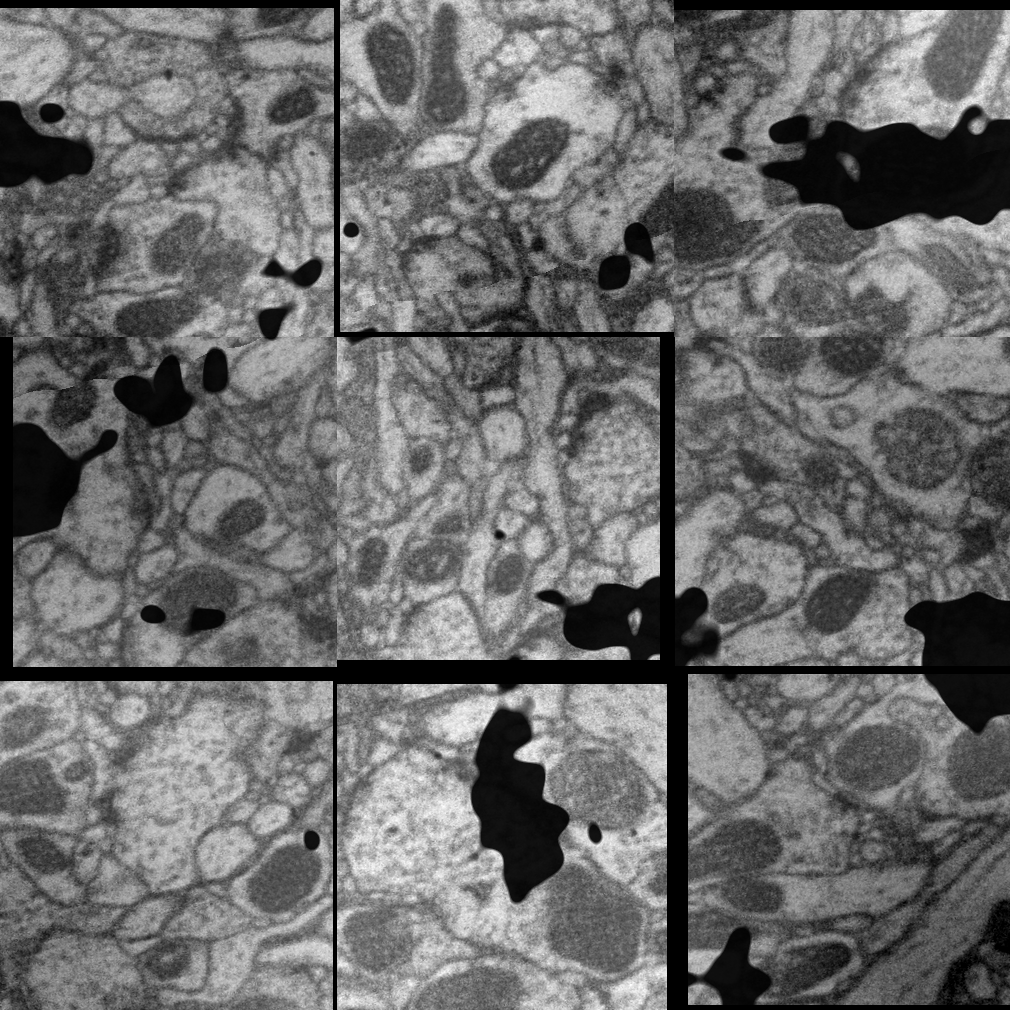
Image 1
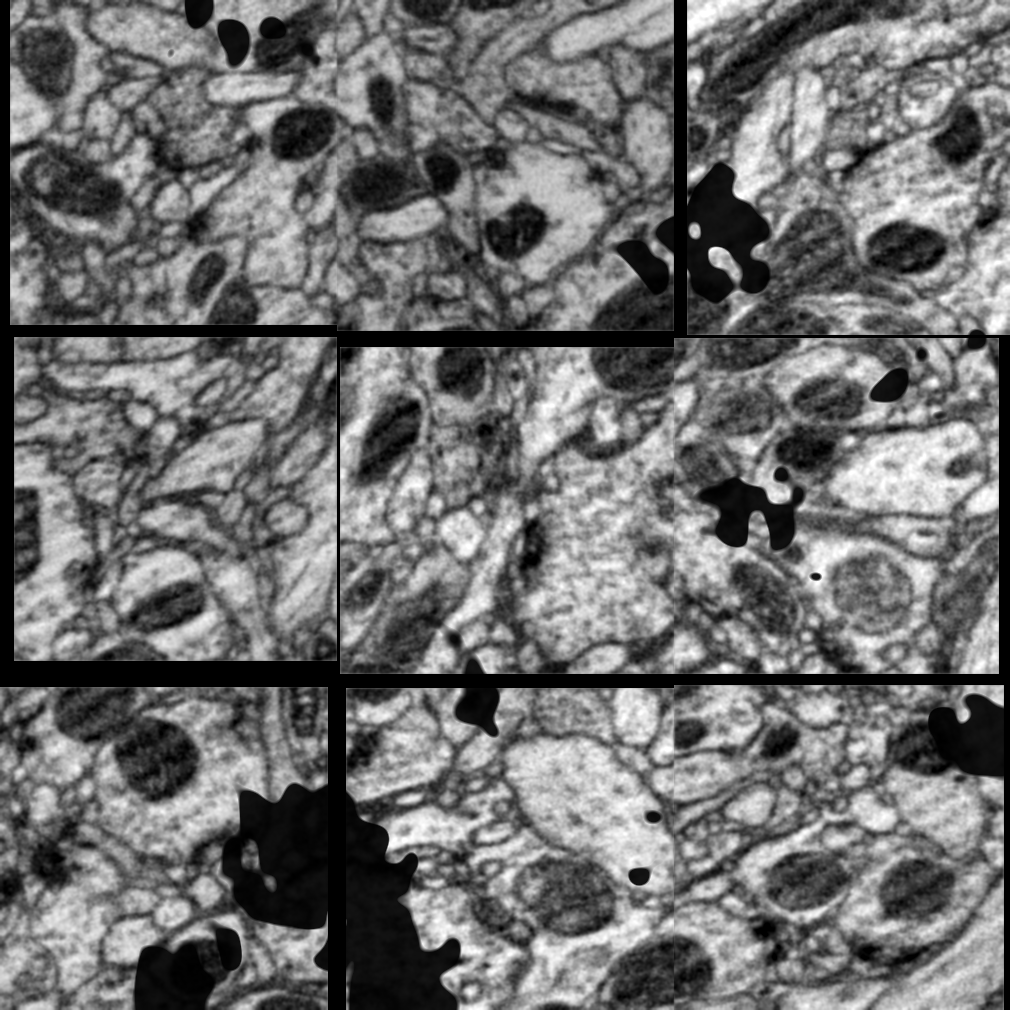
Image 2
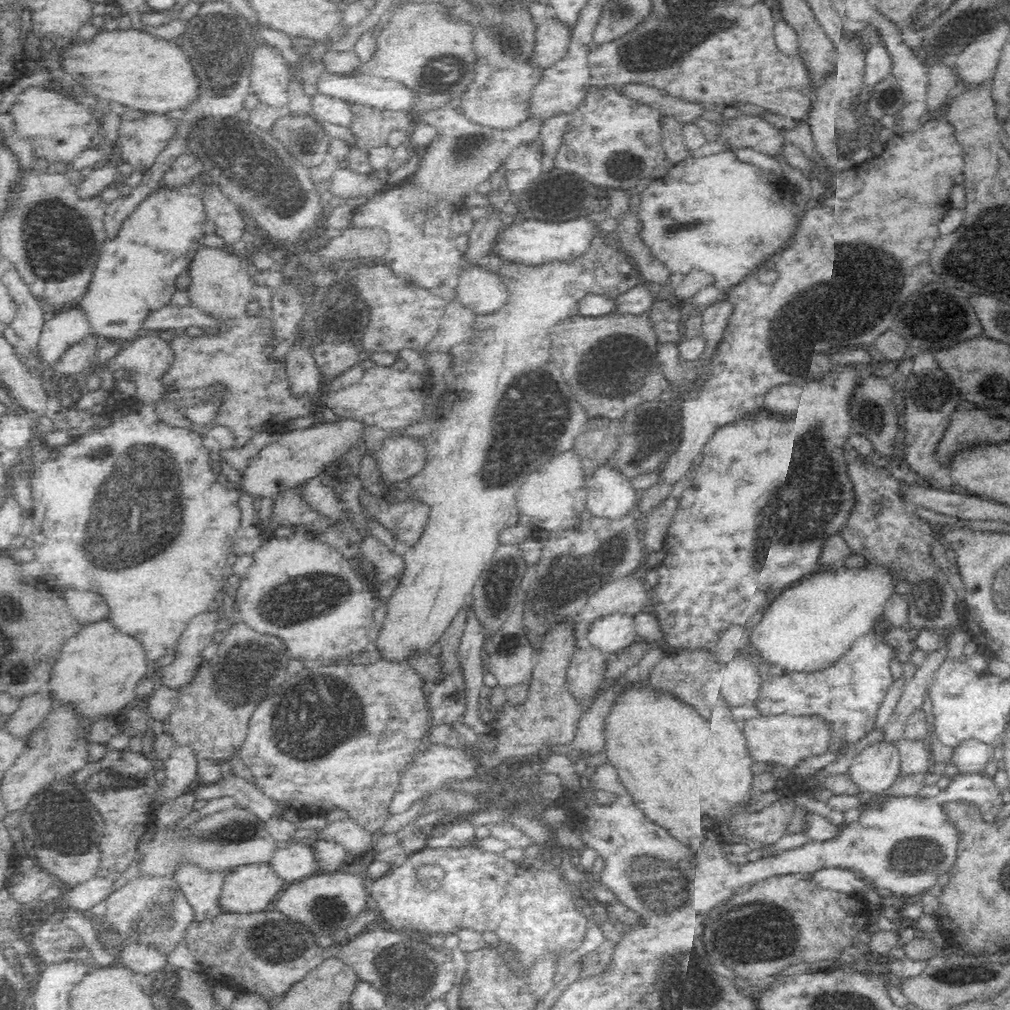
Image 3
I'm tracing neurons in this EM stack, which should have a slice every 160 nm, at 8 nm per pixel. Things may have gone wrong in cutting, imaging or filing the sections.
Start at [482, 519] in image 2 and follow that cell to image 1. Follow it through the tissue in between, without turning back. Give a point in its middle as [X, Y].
[505, 434]

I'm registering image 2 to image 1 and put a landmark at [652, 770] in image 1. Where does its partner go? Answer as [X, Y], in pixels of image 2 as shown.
[617, 874]

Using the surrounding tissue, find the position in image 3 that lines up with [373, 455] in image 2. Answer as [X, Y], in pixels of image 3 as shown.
[511, 441]

